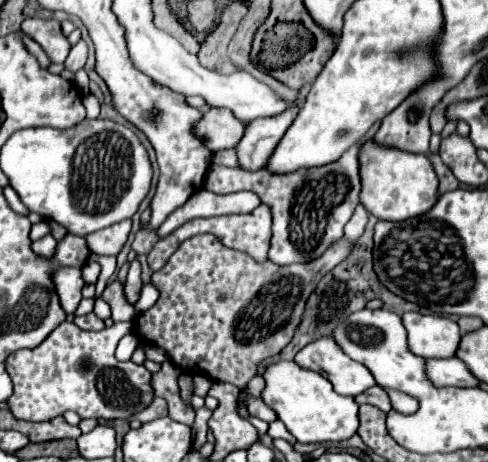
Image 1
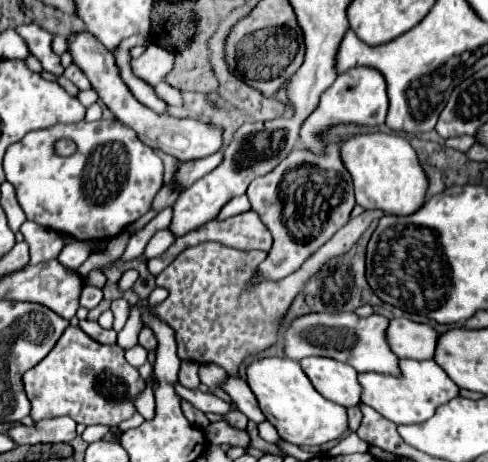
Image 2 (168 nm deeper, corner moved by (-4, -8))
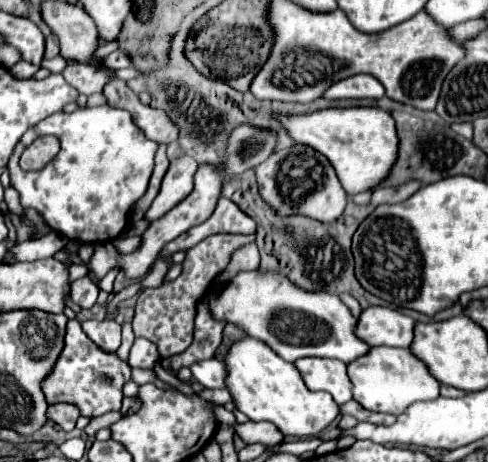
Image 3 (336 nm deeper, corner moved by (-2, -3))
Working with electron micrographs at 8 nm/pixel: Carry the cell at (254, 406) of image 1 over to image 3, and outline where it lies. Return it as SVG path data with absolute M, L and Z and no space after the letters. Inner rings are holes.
M218 359L196 361L194 365L190 365L190 371L192 371L192 377L208 389L222 389L224 387L226 367Z

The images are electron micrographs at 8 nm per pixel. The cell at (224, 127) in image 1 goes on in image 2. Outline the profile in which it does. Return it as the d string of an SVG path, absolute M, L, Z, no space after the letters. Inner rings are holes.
M90 32L84 34L76 34L70 38L70 54L74 58L74 64L78 64L82 68L82 72L86 74L86 78L90 80L92 88L98 92L100 100L110 108L110 112L128 128L132 128L138 138L148 144L150 148L158 148L174 158L178 158L180 162L188 162L188 160L200 160L204 156L210 156L214 152L218 152L224 146L224 130L216 124L210 122L200 122L200 120L192 120L192 118L174 118L174 116L158 116L156 112L148 110L146 106L142 106L126 88L126 84L122 82L120 74L118 74L118 66L114 64L112 52L106 50Z

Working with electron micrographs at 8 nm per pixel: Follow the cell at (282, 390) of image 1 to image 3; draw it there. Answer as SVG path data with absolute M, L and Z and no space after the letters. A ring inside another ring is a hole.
M244 337L236 341L228 349L224 365L226 389L230 391L236 409L248 415L250 421L270 421L284 435L312 437L328 427L340 413L338 405L328 393L310 391L304 385L296 365L282 361L274 351L270 351L270 347L266 347L266 343L260 343L258 339Z

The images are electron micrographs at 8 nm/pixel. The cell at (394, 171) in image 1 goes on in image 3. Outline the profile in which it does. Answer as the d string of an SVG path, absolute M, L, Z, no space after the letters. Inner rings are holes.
M328 107L310 113L274 113L272 115L294 143L308 145L326 155L338 181L348 195L368 191L382 183L398 155L398 135L394 119L380 107Z

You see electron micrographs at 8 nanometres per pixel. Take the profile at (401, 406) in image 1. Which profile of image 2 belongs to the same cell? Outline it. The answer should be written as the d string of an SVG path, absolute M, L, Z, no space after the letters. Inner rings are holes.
M400 360L400 378L384 376L384 374L360 374L358 380L364 388L362 402L366 406L372 406L376 412L380 412L384 418L388 418L394 424L420 424L426 422L438 406L444 402L456 398L460 394L460 388L454 384L452 378L440 368L434 360Z

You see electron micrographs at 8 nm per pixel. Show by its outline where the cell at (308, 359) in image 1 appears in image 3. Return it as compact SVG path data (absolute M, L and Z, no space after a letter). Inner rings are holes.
M304 357L294 363L310 391L326 391L338 405L352 399L352 383L346 375L346 363L338 359Z

